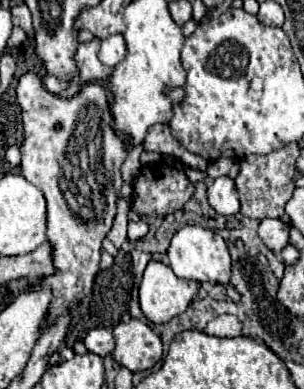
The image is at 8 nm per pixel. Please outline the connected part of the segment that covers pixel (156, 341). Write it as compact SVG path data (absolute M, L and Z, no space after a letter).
M142 320L120 322L114 328L114 340L116 350L112 358L130 372L150 370L162 360L162 340Z

